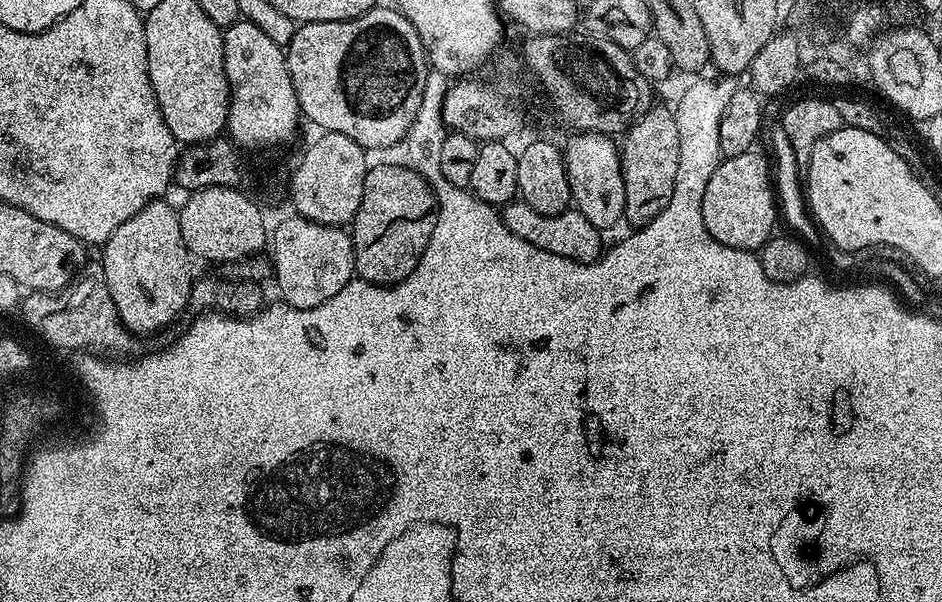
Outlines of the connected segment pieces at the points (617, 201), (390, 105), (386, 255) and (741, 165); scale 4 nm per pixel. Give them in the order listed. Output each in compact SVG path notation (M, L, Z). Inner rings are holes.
M581 131L568 145L566 143L563 145L562 151L575 207L582 214L586 214L586 218L590 218L590 222L594 222L594 226L598 229L607 230L607 228L614 227L616 223L621 223L624 215L624 188L623 174L620 169L620 149L617 141L600 132Z
M377 6L363 12L361 16L356 16L352 20L335 20L334 22L310 22L309 24L299 25L294 34L294 38L286 46L286 55L288 58L288 69L290 70L290 78L294 82L294 94L300 103L300 110L305 121L308 120L312 124L317 124L320 130L324 132L337 132L338 134L346 134L346 138L354 138L354 142L358 142L358 146L363 148L386 147L392 146L394 143L402 140L403 136L417 117L418 106L421 105L423 87L426 84L427 74L430 71L428 57L424 55L424 47L418 38L418 30L414 30L414 26L409 20L402 15L395 7L383 8Z
M396 165L369 168L362 190L362 202L358 206L358 214L352 219L350 225L352 245L356 255L355 275L371 284L385 286L405 280L418 266L434 234L434 222L438 222L438 201L435 198L435 190L422 174Z
M753 150L721 159L718 170L710 174L706 194L702 194L702 222L706 222L706 230L710 230L722 246L751 252L763 248L773 235L778 200L774 195L773 177L772 180L768 177L769 157L767 160L758 153Z

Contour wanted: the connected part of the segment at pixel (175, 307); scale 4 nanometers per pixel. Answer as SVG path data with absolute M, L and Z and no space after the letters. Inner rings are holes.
M167 199L152 200L134 218L126 218L114 234L102 245L104 269L102 275L109 287L110 297L117 307L117 314L124 328L132 334L156 332L167 324L172 324L184 312L188 299L194 296L194 275L192 276L193 257L182 238L180 214L175 207L167 204Z

